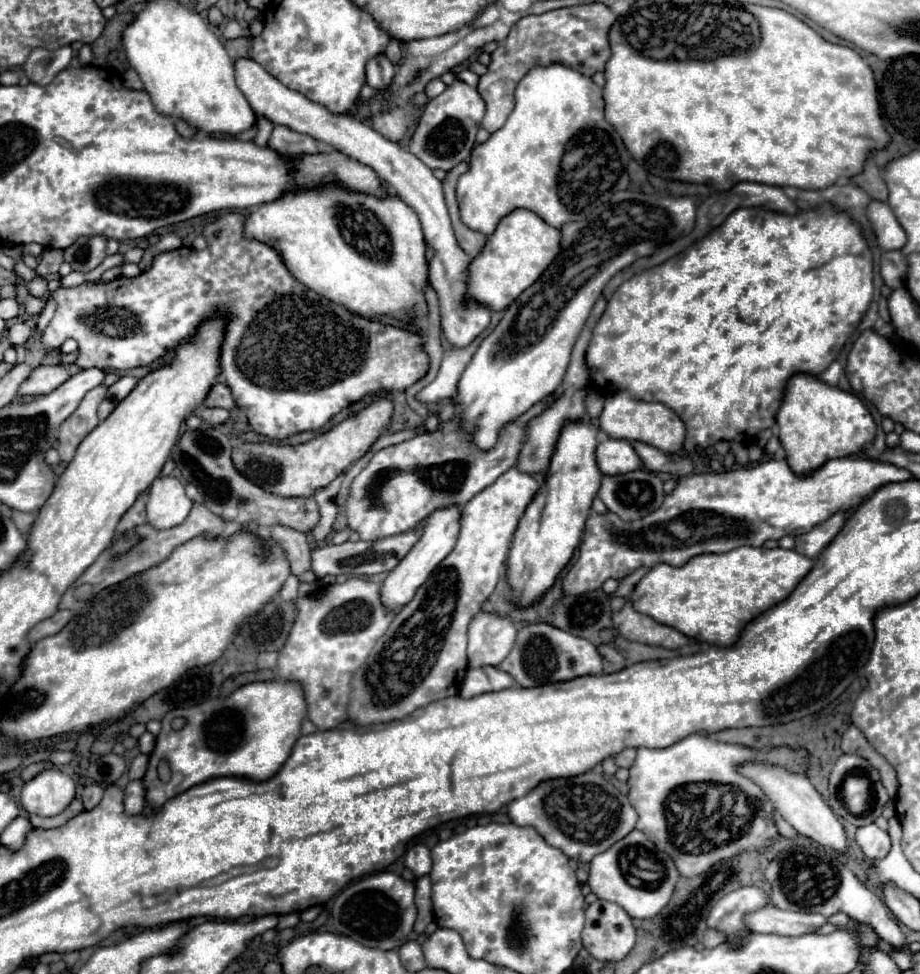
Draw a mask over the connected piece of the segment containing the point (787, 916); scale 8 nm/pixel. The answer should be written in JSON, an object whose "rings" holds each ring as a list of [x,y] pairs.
{"rings":[[[767,905],[745,917],[745,923],[755,933],[775,933],[775,935],[807,935],[815,933],[827,923],[823,915],[809,915],[797,911],[781,911],[779,907]]]}

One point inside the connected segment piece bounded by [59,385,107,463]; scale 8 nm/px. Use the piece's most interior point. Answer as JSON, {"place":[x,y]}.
{"place":[73,430]}

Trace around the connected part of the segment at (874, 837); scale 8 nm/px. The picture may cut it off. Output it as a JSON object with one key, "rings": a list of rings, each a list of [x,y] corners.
{"rings":[[[877,825],[857,829],[857,843],[867,859],[883,859],[891,849],[891,837]]]}

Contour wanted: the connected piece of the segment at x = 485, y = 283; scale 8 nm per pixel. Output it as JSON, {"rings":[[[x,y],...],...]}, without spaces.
{"rings":[[[515,209],[501,219],[485,249],[471,261],[469,299],[487,305],[493,311],[503,311],[513,303],[513,299],[517,299],[517,295],[521,295],[521,291],[539,279],[545,267],[549,267],[557,257],[557,251],[561,251],[561,231],[547,225],[533,211]]]}

